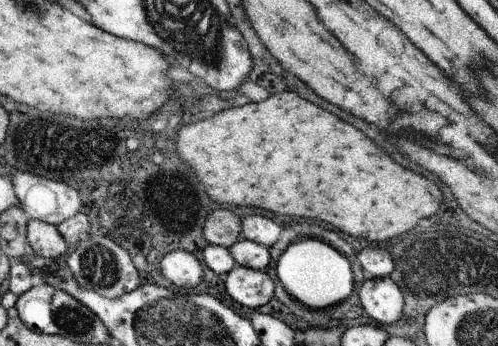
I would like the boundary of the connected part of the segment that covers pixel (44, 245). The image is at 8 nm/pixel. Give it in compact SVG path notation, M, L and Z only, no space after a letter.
M39 220L27 222L27 241L33 255L52 259L66 254L69 247L58 227Z

